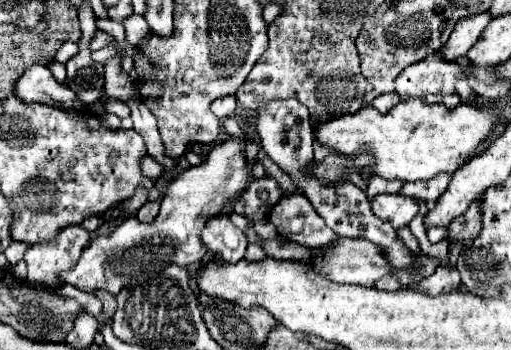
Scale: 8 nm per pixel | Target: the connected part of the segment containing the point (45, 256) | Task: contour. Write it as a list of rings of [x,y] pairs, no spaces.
[[[69,226],[57,232],[49,242],[33,244],[25,252],[25,262],[29,268],[27,284],[45,284],[45,292],[57,294],[61,288],[61,272],[75,268],[83,248],[91,240],[91,234],[81,226]]]

